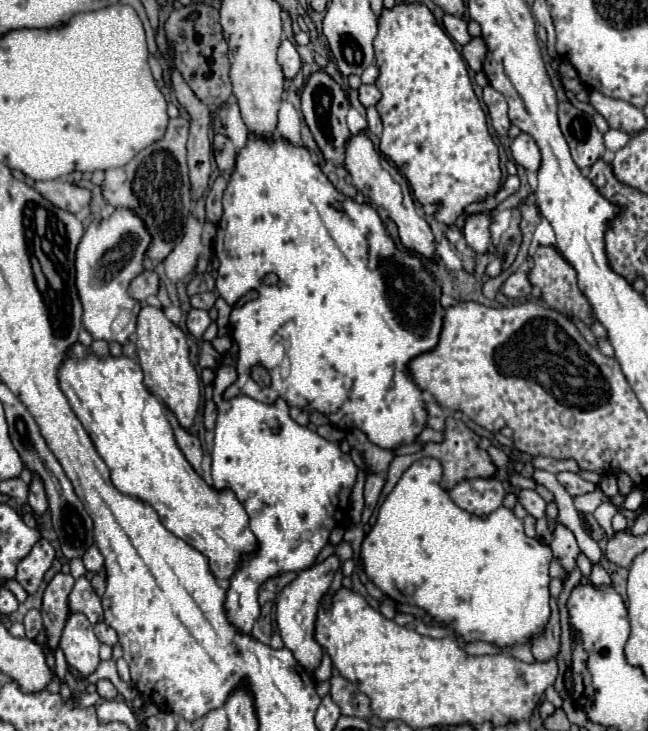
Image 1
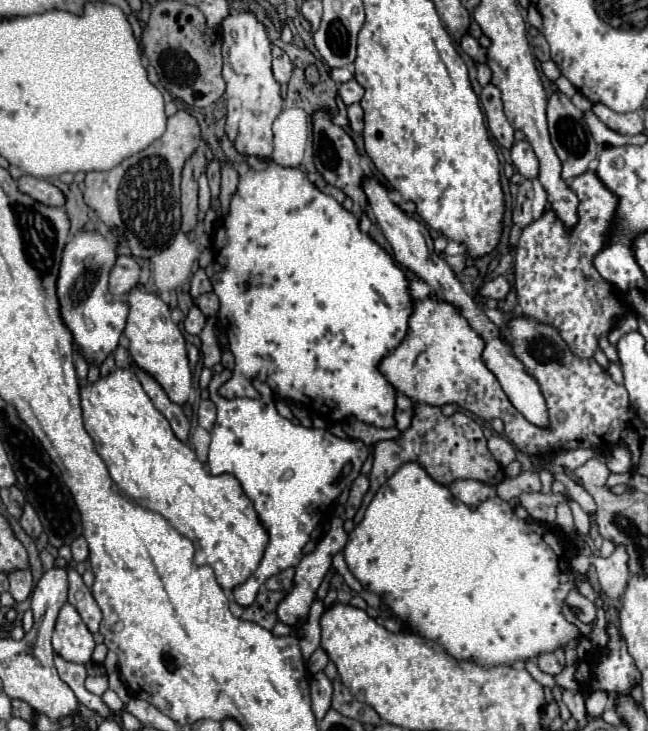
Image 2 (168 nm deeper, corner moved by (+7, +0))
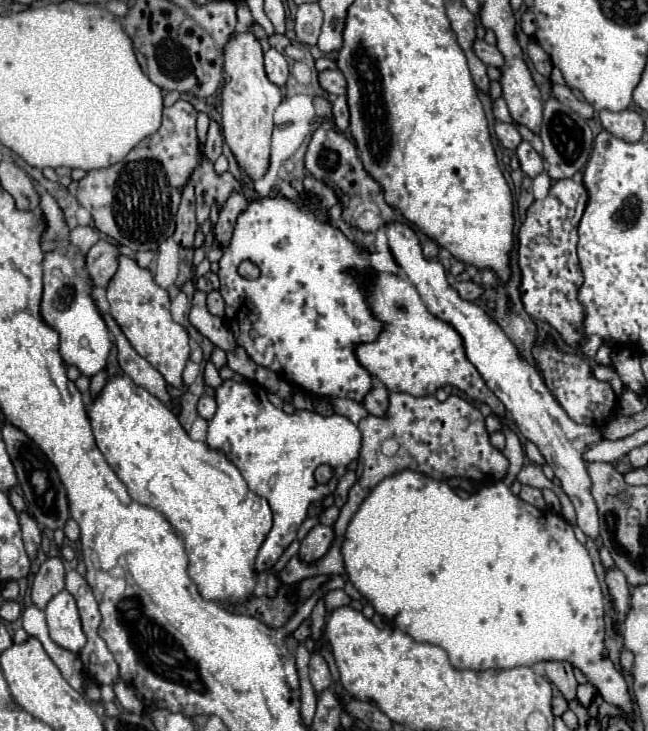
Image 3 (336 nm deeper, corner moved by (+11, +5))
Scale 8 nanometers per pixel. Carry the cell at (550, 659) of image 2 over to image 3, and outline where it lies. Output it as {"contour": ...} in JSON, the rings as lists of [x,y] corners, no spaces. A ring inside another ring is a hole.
{"contour":[[[545,661],[543,665],[545,665],[547,679],[563,693],[565,699],[573,699],[577,689],[573,667],[567,661]]]}

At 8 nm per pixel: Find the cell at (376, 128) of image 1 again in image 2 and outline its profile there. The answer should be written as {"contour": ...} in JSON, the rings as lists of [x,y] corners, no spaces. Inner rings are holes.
{"contour":[[[351,104],[347,108],[347,118],[349,118],[349,126],[353,132],[363,132],[363,110],[359,104]]]}

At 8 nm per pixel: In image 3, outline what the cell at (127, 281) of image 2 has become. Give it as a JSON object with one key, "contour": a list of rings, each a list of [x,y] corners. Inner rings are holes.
{"contour":[[[101,239],[87,253],[87,271],[97,287],[107,287],[119,269],[119,249],[117,245]]]}

